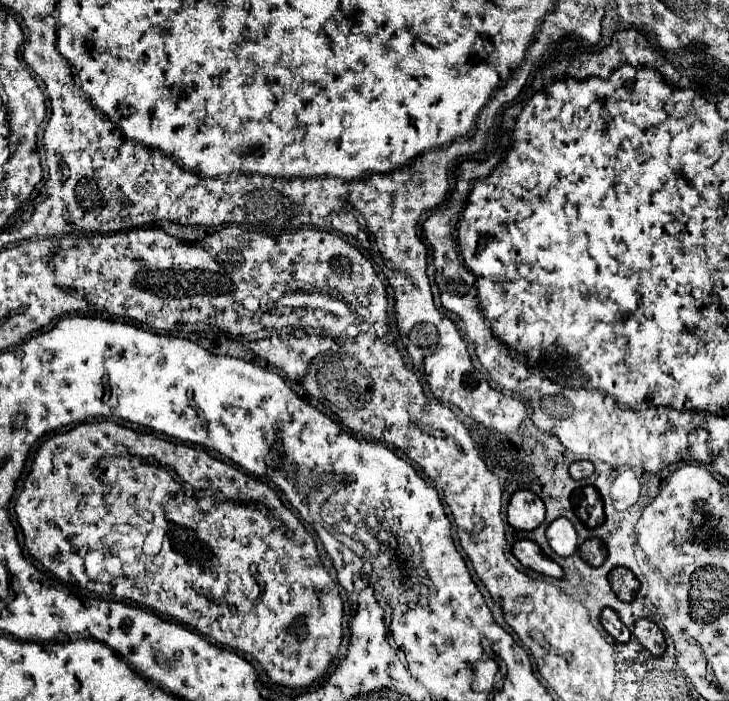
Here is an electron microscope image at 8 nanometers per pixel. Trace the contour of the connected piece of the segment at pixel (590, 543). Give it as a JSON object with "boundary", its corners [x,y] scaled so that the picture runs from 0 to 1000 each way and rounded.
{"boundary":[[[808,767],[794,779],[797,793],[811,805],[811,807],[824,807],[833,796],[833,785],[822,767]]]}

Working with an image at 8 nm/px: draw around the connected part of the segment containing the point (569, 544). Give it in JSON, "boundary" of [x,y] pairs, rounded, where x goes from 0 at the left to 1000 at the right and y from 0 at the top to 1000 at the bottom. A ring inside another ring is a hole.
{"boundary":[[[764,739],[750,753],[750,773],[767,793],[783,793],[791,785],[791,759],[778,739]]]}

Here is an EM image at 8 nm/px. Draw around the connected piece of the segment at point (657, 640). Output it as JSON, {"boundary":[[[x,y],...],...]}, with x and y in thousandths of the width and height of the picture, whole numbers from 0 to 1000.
{"boundary":[[[888,882],[874,884],[868,904],[874,907],[874,913],[877,913],[896,936],[907,936],[907,933],[912,930],[909,902],[904,899],[904,893],[901,893],[896,884],[888,884]]]}

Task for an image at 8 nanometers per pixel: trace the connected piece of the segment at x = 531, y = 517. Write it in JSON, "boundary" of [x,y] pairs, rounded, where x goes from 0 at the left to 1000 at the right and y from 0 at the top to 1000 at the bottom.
{"boundary":[[[712,699],[698,716],[695,742],[709,756],[734,756],[748,742],[748,719],[737,705]]]}

